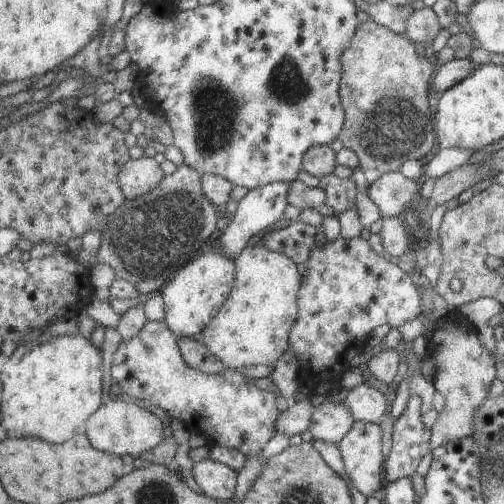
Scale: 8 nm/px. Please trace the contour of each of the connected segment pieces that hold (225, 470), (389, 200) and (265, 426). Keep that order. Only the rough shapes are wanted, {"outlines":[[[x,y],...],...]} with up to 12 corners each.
{"outlines":[[[204,459],[192,472],[202,492],[219,502],[236,494],[238,472]],[[383,174],[368,188],[380,218],[402,218],[421,182]],[[166,320],[123,341],[115,387],[253,457],[276,393],[190,366]]]}

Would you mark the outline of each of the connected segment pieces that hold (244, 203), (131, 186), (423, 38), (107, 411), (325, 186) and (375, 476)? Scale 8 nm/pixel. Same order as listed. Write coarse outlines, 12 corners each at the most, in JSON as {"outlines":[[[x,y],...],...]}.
{"outlines":[[[289,183],[250,189],[213,250],[234,260],[284,219]],[[154,157],[132,159],[121,175],[128,199],[167,177]],[[430,7],[416,9],[405,24],[410,41],[432,47],[442,30]],[[107,399],[87,435],[105,453],[140,458],[164,442],[160,416]],[[319,178],[325,204],[338,216],[356,202],[354,179]],[[355,421],[336,445],[368,498],[384,485],[380,425]]]}

